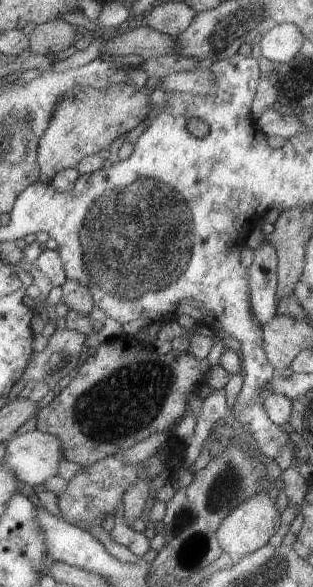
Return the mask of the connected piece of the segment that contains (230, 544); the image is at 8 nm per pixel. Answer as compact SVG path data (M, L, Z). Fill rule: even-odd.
M267 488L260 490L244 502L236 504L220 523L215 532L221 552L228 554L232 559L242 558L263 547L268 539L275 535L280 527L280 513L274 507Z

